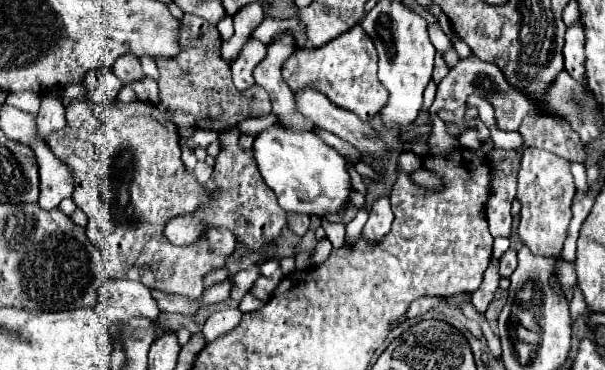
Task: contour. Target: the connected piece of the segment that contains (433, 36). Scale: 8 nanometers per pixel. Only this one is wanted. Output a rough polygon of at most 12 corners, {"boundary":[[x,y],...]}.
{"boundary":[[429,23],[429,39],[439,53],[451,47],[451,39],[437,23]]}

